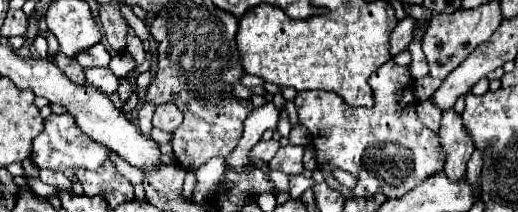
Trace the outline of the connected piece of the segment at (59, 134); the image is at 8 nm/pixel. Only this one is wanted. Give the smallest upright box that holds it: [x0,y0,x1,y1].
[32,114,108,172]

